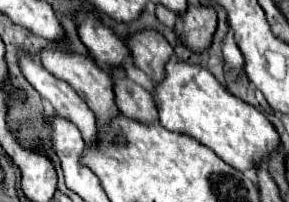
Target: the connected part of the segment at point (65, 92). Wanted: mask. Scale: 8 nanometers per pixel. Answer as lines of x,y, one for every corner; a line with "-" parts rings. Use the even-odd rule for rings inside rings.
19,52
19,64
25,74
25,78
33,84
33,88
47,100
47,104
53,108
57,116
69,118
79,130
87,146
97,146
99,144
99,128
95,124
95,116
89,110
89,106
75,94
75,90
53,78
39,62
31,60
29,56

